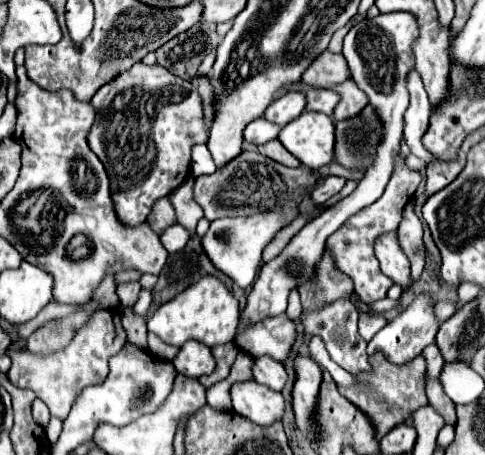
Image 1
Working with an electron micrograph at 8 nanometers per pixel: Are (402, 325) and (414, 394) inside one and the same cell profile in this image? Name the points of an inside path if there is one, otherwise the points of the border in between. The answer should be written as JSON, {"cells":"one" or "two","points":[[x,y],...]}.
{"cells":"two","points":[[369,356],[374,356],[375,354],[383,355],[394,365],[406,366],[422,354]]}

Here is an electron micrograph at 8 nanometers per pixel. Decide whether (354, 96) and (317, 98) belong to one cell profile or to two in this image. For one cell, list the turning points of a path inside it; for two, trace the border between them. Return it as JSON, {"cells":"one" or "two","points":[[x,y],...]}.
{"cells":"two","points":[[333,88],[340,94],[341,97],[339,105],[335,108],[334,116]]}

